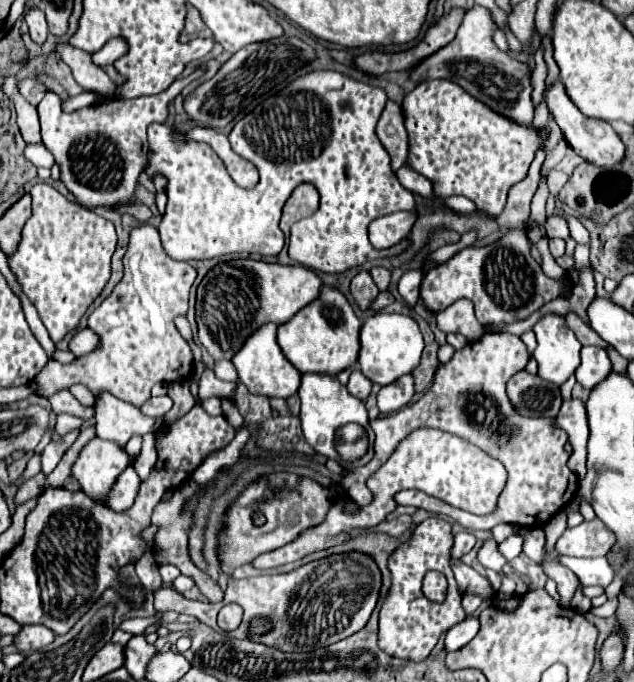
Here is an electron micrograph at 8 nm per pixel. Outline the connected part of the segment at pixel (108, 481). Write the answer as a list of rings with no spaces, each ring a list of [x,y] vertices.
[[[93,438],[73,464],[73,476],[81,484],[81,490],[103,504],[115,486],[119,474],[129,466],[129,456],[115,442]]]

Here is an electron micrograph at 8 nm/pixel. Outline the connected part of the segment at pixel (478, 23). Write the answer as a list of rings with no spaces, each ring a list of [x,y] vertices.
[[[473,6],[465,14],[455,40],[439,48],[437,54],[427,56],[423,62],[419,62],[417,68],[411,68],[409,78],[413,82],[435,80],[435,78],[451,80],[461,88],[465,88],[477,100],[485,102],[495,112],[509,116],[519,124],[529,124],[533,120],[531,68],[529,64],[511,58],[507,52],[501,52],[493,42],[493,32],[495,32],[495,22],[491,12],[483,6]]]

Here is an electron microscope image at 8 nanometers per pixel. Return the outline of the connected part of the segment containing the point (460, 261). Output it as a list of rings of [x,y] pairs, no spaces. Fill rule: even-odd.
[[[509,230],[497,244],[465,248],[425,276],[421,298],[431,312],[445,310],[459,298],[469,298],[475,304],[475,318],[483,326],[525,320],[565,290],[563,282],[545,276],[541,264],[531,256],[529,246],[525,230]]]

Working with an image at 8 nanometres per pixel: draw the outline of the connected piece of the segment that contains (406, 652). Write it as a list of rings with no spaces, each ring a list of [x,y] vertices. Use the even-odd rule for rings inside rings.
[[[427,518],[413,530],[411,538],[405,544],[401,544],[399,550],[395,550],[395,554],[389,558],[393,586],[379,614],[379,648],[389,656],[405,660],[425,660],[437,644],[439,636],[465,618],[465,612],[461,608],[461,592],[449,566],[451,546],[451,524],[441,518]],[[429,570],[439,570],[447,576],[447,600],[441,604],[427,600],[421,592],[423,576]]]

